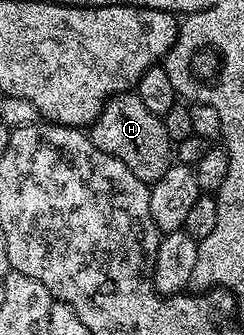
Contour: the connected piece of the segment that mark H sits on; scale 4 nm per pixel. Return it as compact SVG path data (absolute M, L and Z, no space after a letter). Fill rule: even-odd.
M136 91L120 92L118 96L112 96L93 120L88 133L99 150L119 158L119 162L123 162L123 166L127 166L135 178L146 182L158 180L163 178L170 166L171 141L165 129L165 121L143 106Z

